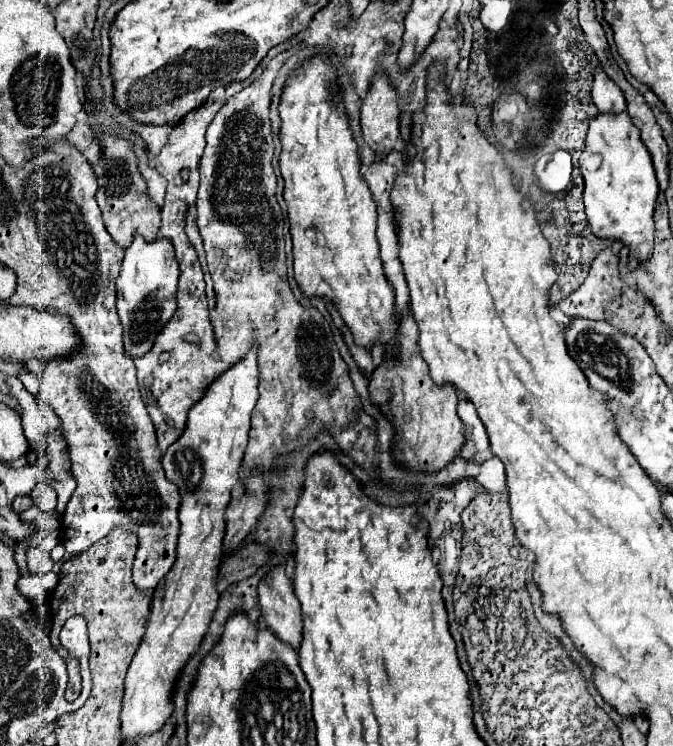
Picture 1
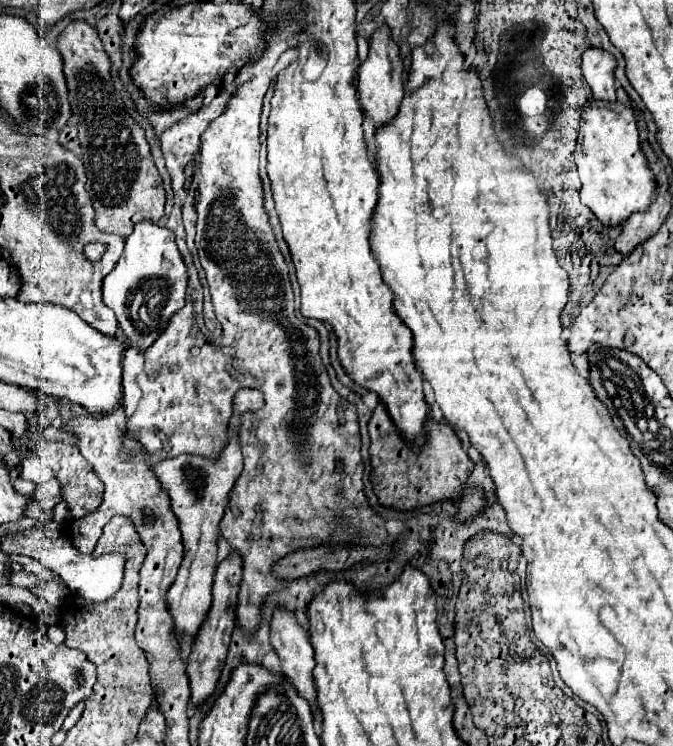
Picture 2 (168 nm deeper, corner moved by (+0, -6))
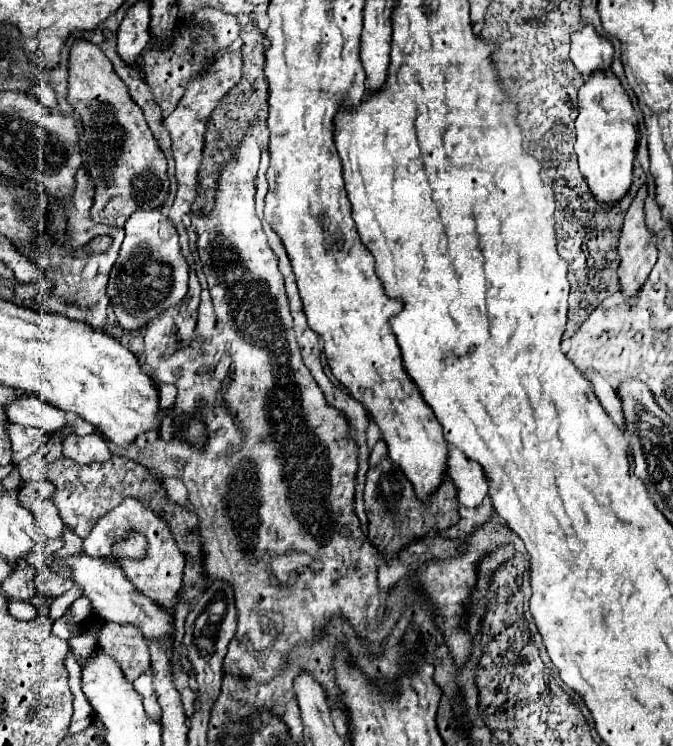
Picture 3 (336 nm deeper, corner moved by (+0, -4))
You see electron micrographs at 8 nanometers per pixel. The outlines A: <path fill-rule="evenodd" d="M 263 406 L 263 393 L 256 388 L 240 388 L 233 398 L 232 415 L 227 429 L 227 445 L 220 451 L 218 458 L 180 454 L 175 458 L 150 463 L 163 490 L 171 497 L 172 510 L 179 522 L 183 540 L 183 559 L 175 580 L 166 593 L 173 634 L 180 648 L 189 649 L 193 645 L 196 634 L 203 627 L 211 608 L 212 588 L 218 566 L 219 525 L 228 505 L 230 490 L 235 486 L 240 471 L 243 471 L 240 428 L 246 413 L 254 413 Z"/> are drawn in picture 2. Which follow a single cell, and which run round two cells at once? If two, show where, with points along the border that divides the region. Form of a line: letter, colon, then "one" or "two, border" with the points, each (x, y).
A: one

